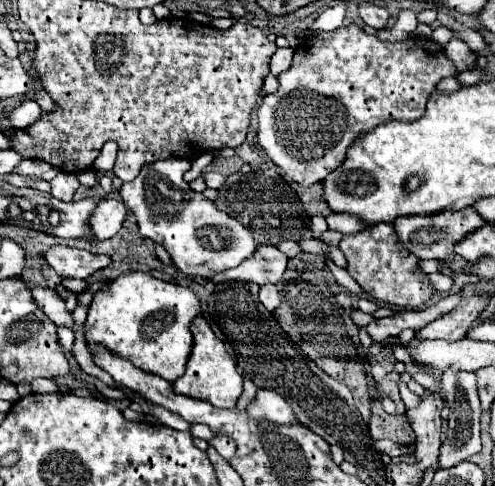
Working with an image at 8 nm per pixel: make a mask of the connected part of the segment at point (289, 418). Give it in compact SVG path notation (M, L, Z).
M267 389L257 391L257 397L247 405L247 413L251 415L251 419L267 419L279 425L297 423L289 403L275 391L267 391Z

